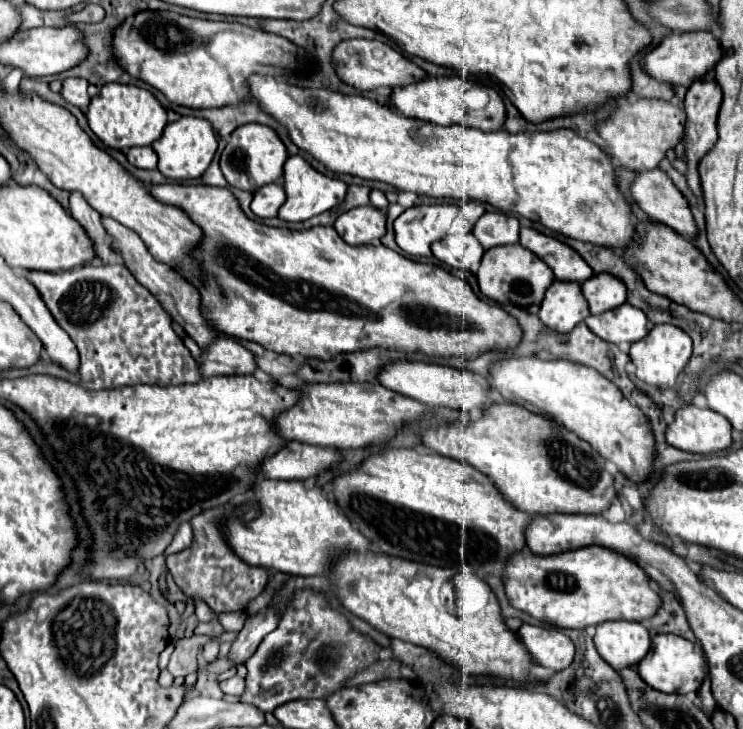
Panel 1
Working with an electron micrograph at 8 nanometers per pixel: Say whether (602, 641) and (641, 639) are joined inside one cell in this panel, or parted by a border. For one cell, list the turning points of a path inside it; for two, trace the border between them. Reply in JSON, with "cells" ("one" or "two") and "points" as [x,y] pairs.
{"cells":"one","points":[[622,646]]}

